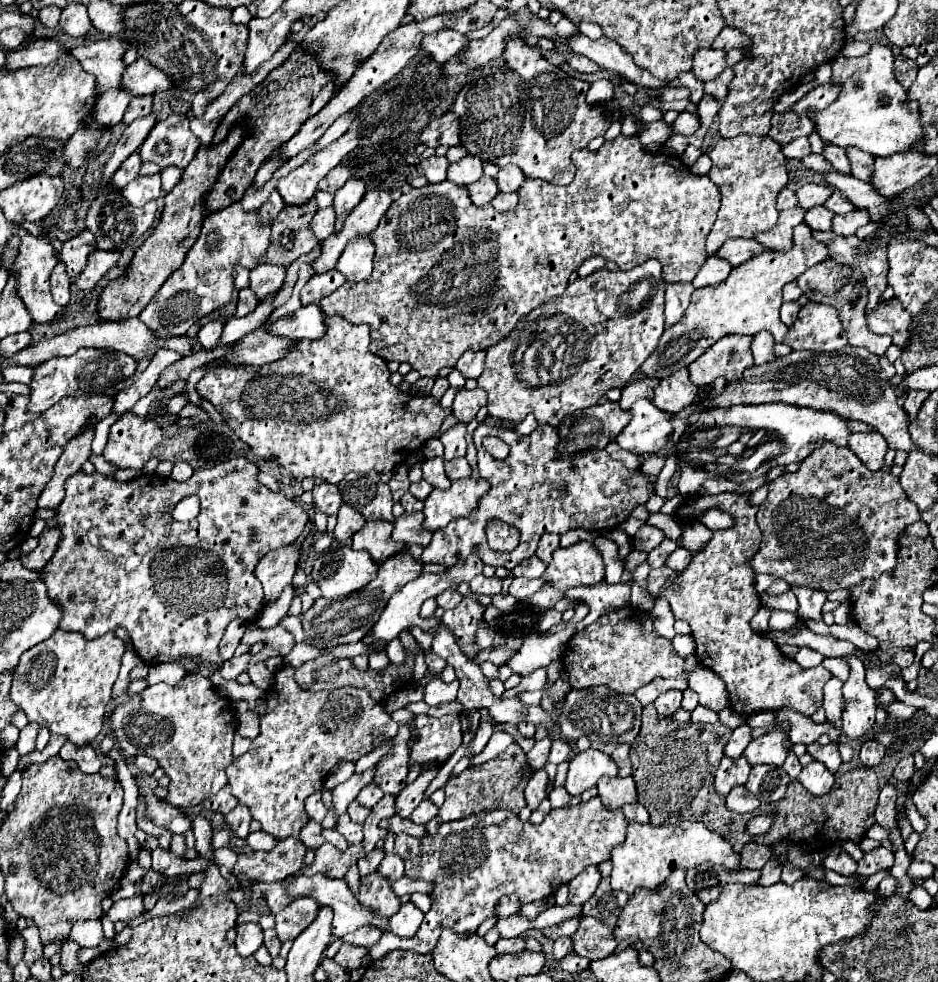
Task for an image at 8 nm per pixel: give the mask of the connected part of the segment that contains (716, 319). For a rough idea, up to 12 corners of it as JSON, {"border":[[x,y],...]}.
{"border":[[801,223],[695,289],[637,375],[665,379],[729,333],[783,343],[781,289],[827,259]]}

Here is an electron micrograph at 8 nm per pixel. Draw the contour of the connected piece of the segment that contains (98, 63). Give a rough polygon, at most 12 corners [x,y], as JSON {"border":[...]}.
{"border":[[85,41],[71,55],[95,77],[97,93],[117,87],[127,43]]}

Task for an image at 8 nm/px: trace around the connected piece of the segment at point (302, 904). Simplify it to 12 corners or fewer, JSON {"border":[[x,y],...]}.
{"border":[[311,897],[295,899],[275,915],[281,941],[295,939],[317,915]]}

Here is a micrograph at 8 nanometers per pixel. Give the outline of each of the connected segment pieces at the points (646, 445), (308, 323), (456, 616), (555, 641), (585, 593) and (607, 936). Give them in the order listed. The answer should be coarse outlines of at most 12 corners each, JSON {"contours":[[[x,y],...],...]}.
{"contours":[[[635,401],[615,441],[639,457],[659,455],[673,435],[673,415]],[[317,305],[277,319],[269,333],[289,339],[321,339]],[[469,597],[441,618],[469,659],[477,623],[485,611]],[[573,625],[529,635],[507,665],[522,678],[559,659]],[[631,585],[575,587],[565,593],[581,599],[588,615],[576,623],[575,633],[599,615],[629,605]],[[581,917],[573,935],[575,953],[603,959],[617,941],[599,919]]]}

